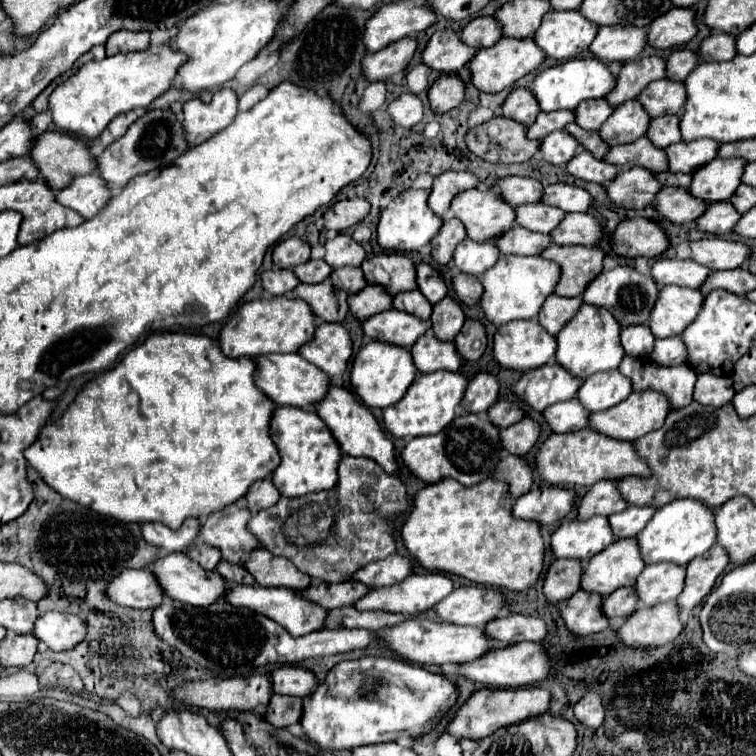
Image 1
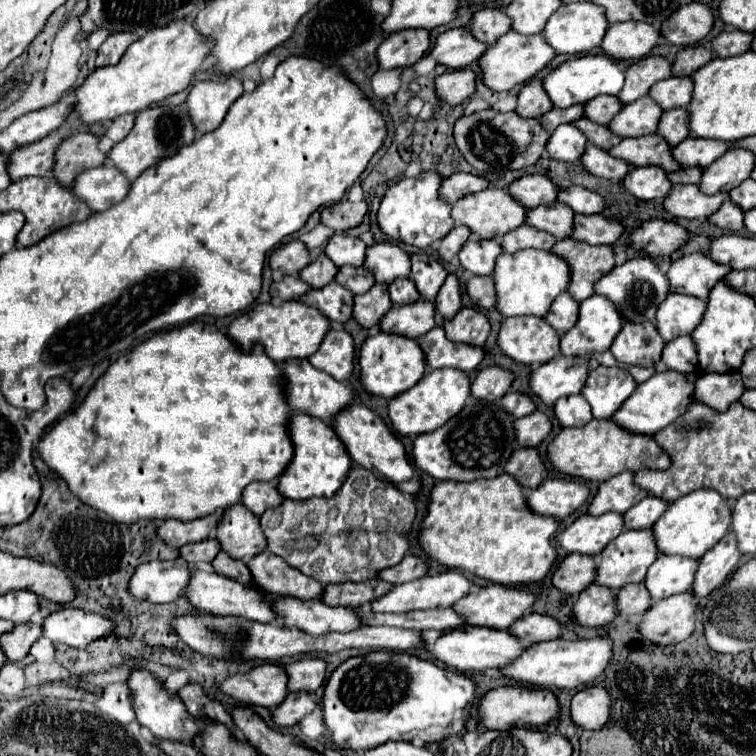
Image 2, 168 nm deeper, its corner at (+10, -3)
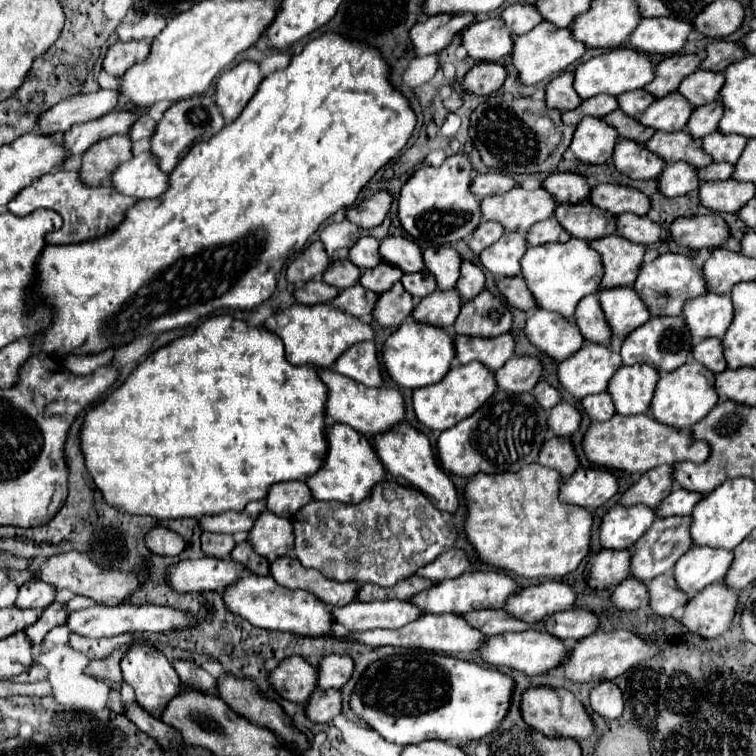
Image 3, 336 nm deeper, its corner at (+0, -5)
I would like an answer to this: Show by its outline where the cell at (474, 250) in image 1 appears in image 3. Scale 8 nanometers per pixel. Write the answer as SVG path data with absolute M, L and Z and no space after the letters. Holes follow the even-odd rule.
M520 231L504 233L500 241L480 253L480 259L488 271L500 277L520 275L520 259L528 249L526 235Z

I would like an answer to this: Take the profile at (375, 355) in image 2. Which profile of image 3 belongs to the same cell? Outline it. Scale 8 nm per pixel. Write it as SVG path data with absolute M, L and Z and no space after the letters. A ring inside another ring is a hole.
M406 319L384 343L382 359L388 369L388 375L402 387L418 389L426 385L434 385L444 379L444 375L452 367L452 359L456 355L454 349L454 333L442 327L420 323L414 319Z

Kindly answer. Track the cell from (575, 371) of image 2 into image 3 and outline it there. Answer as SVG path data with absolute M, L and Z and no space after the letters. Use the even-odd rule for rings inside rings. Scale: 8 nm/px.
M586 343L580 351L558 365L558 379L566 391L576 399L582 399L586 395L606 391L610 377L620 365L620 353L598 343Z

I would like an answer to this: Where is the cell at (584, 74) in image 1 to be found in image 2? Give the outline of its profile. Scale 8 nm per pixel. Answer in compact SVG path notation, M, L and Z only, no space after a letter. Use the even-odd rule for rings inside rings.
M586 55L586 57L574 57L564 61L560 67L552 69L544 81L542 87L548 93L550 101L558 109L566 109L578 103L586 103L588 99L594 99L596 95L618 95L624 83L624 71L622 65L606 55Z

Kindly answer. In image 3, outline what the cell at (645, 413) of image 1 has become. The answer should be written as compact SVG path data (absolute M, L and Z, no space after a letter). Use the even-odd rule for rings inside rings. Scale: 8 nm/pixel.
M690 361L676 371L660 375L660 381L656 385L654 401L650 405L650 415L662 423L676 425L678 429L690 431L694 423L704 419L710 409L718 403L718 395L714 389L714 373L706 367L702 367L698 361Z

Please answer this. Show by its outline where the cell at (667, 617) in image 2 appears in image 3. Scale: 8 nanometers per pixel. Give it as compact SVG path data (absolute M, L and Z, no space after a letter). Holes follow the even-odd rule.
M714 583L688 601L686 613L680 617L680 621L686 625L688 633L714 639L730 629L736 613L738 591L730 589L726 583Z

